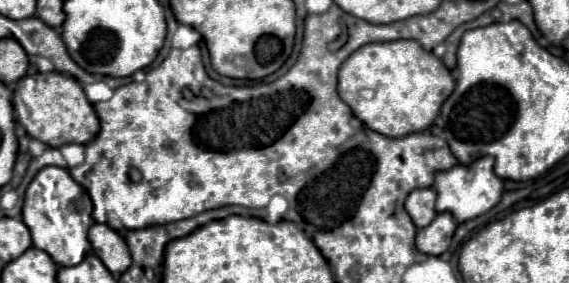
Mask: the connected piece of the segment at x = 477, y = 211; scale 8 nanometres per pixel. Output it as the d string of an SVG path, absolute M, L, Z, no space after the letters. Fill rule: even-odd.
M485 156L485 158L479 158L477 162L473 162L471 166L457 164L455 168L437 174L433 188L437 192L435 210L437 212L451 212L457 222L467 222L467 220L473 220L481 214L489 212L501 200L503 180L497 178L497 174L493 172L493 158Z

